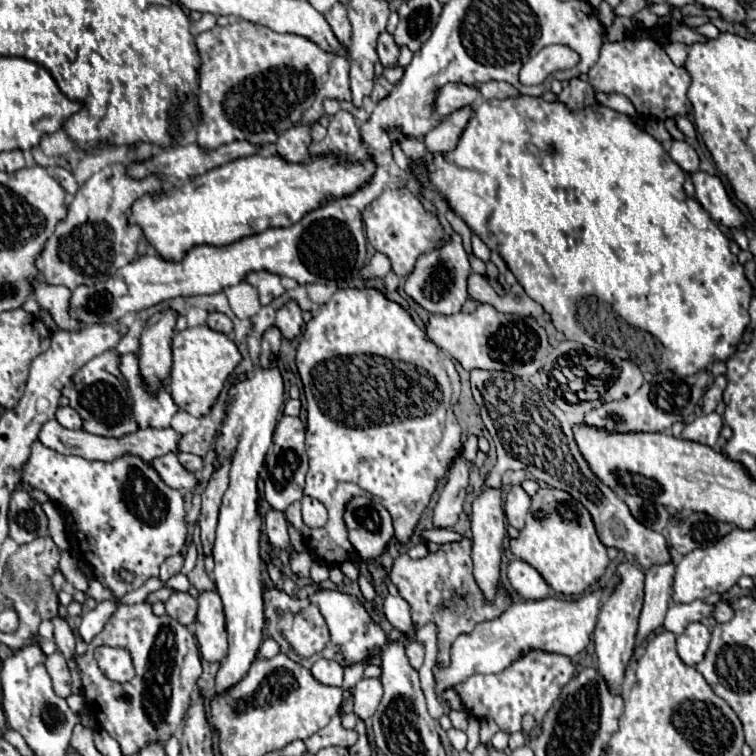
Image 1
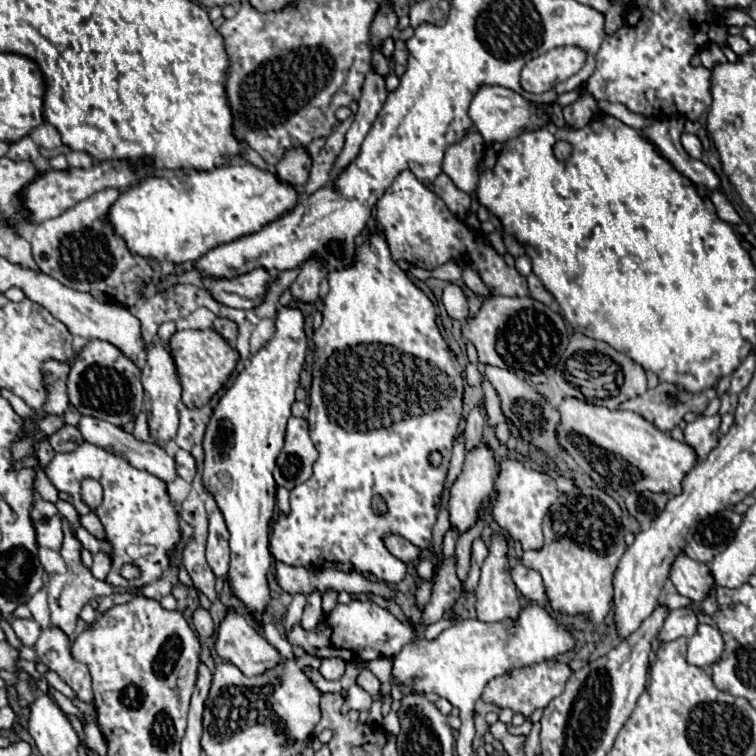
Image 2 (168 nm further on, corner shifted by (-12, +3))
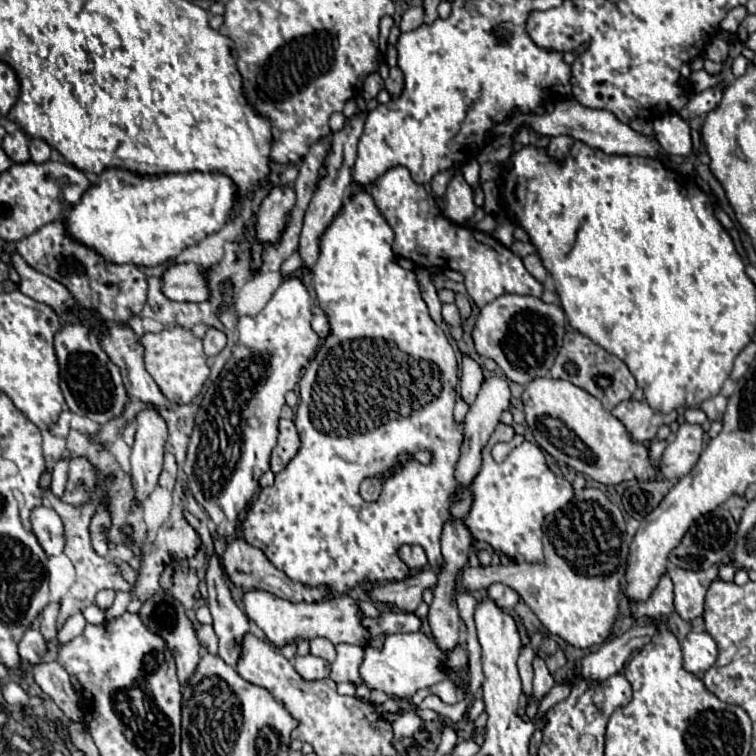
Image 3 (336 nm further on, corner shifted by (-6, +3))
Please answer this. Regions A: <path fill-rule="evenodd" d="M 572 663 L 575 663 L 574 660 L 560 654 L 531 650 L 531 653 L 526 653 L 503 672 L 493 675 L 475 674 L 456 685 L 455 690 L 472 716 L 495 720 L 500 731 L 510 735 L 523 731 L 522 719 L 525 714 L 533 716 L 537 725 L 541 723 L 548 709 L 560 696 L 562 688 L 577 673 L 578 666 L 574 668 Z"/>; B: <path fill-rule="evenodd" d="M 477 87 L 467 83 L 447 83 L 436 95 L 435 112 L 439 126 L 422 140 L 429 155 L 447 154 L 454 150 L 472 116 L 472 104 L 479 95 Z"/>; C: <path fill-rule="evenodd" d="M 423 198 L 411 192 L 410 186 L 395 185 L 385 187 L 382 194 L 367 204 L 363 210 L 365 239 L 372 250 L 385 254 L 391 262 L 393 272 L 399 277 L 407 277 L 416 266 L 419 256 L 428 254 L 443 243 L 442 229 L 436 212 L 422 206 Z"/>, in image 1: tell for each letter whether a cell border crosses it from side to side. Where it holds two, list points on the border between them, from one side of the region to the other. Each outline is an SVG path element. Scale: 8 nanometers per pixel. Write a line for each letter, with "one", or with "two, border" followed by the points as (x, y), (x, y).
A: one
B: two, border (471, 107), (467, 106), (457, 109), (447, 116), (440, 118)
C: one

